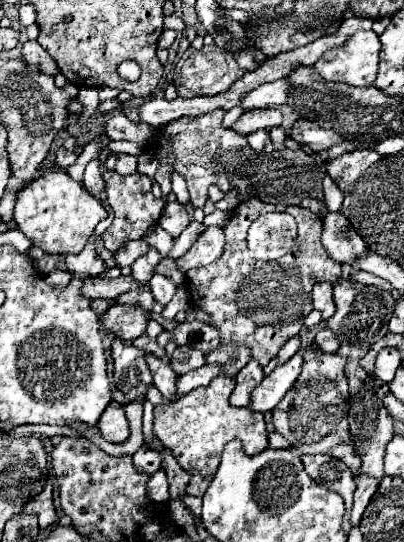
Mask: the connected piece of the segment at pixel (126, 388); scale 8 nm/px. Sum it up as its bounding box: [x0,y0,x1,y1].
[112,338,152,400]

